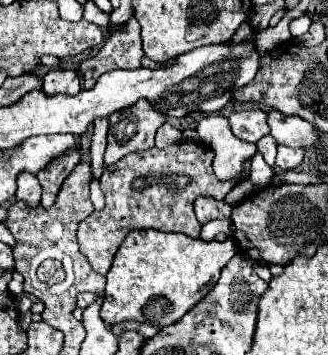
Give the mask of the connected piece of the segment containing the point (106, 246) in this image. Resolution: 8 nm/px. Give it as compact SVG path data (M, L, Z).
M181 140L165 150L151 148L145 152L133 152L121 158L117 164L105 166L99 180L105 194L105 208L85 218L77 230L81 252L87 256L91 268L99 274L107 274L115 252L131 230L153 228L163 232L183 232L191 238L199 238L201 224L195 218L193 200L197 196L225 198L237 184L235 180L217 180L211 168L213 158L215 152L205 144Z

